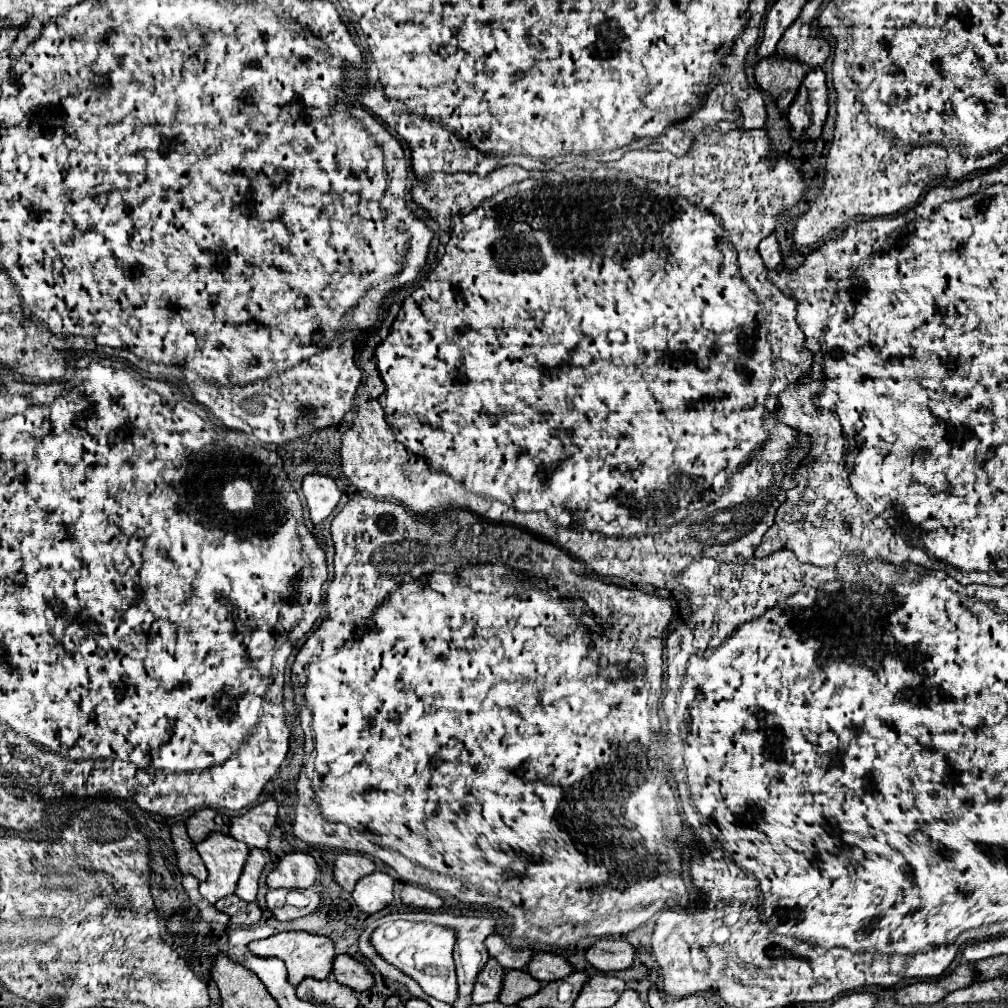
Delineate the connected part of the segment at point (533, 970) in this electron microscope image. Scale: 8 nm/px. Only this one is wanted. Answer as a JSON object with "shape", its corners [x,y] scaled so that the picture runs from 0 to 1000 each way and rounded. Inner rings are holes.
{"shape":[[[536,944],[524,956],[524,964],[536,974],[550,974],[550,972],[558,972],[563,966],[567,966],[569,958],[563,952],[560,952],[558,948],[552,948],[546,944]]]}

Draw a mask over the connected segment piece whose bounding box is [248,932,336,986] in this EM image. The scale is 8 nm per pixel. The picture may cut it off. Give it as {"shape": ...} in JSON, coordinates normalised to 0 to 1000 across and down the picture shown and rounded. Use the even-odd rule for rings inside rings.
{"shape":[[[278,925],[264,933],[250,935],[250,937],[246,937],[246,940],[254,948],[276,948],[278,952],[282,952],[282,956],[286,960],[286,970],[294,978],[304,968],[310,968],[315,972],[325,970],[329,966],[329,952],[333,950],[331,935],[325,929],[313,929],[313,927],[306,927],[306,925]]]}

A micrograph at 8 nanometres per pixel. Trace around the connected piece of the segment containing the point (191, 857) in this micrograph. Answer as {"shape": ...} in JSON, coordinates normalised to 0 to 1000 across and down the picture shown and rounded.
{"shape":[[[175,815],[171,821],[171,833],[173,833],[173,843],[177,849],[177,861],[181,867],[190,867],[194,869],[198,875],[204,873],[204,859],[198,851],[198,847],[194,845],[192,835],[188,833],[183,815]]]}

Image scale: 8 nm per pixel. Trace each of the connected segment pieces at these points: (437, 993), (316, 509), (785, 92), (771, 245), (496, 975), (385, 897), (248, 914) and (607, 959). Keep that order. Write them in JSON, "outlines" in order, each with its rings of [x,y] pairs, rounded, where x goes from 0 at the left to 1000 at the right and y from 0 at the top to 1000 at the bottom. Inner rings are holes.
{"outlines":[[[[383,915],[375,919],[369,927],[369,937],[375,942],[375,946],[409,968],[423,986],[448,996],[454,988],[454,976],[452,976],[452,958],[448,952],[448,942],[452,937],[452,925],[450,921],[427,917],[427,915]]],[[[306,470],[300,478],[300,488],[306,498],[308,516],[312,520],[321,518],[337,496],[337,486],[333,478],[319,470]]],[[[758,58],[748,67],[750,83],[768,95],[772,107],[780,111],[780,107],[786,103],[796,79],[798,79],[798,65],[794,65],[790,60],[774,60],[774,58]]],[[[768,232],[762,234],[762,236],[758,236],[758,238],[754,240],[752,252],[754,252],[754,256],[758,258],[758,264],[760,264],[762,268],[774,268],[772,264],[774,264],[774,260],[776,260],[776,254],[774,254],[772,238],[770,238]]],[[[486,950],[484,956],[480,958],[480,962],[476,964],[474,974],[470,978],[470,986],[468,986],[470,996],[482,996],[482,994],[494,992],[500,966],[502,966],[500,960],[490,950]]],[[[369,865],[355,873],[355,877],[349,885],[349,891],[359,905],[373,907],[389,895],[389,891],[391,891],[389,879],[391,879],[391,873],[385,867]]],[[[232,887],[216,893],[212,899],[218,905],[226,907],[228,909],[228,917],[234,917],[234,919],[250,919],[250,917],[254,917],[260,911],[260,903],[256,901],[256,897],[252,897],[252,895],[246,897],[246,895],[238,893]]],[[[597,931],[581,942],[581,952],[595,964],[613,964],[627,958],[629,938],[621,933]]]]}

